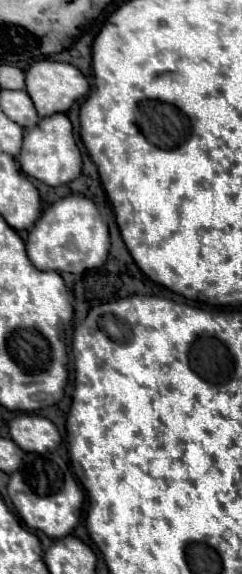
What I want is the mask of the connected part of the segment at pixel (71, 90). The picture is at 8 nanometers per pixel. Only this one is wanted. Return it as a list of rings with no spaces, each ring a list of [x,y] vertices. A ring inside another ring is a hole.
[[[38,61],[26,71],[26,91],[40,117],[68,113],[72,103],[88,93],[88,81],[70,63]]]

